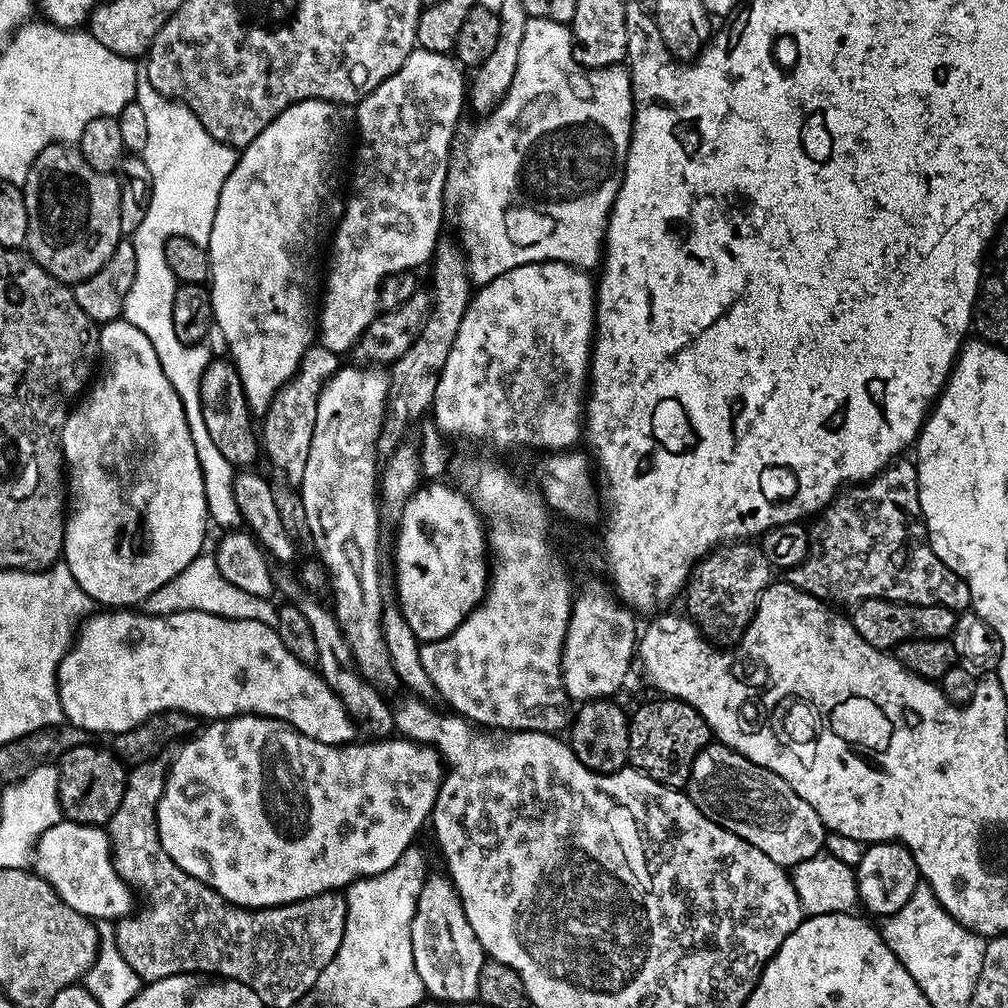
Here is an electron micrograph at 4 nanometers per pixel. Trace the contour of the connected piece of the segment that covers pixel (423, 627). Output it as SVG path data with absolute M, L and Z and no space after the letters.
M428 482L417 488L416 493L404 503L403 508L399 509L400 525L396 528L396 596L394 596L394 600L395 603L400 605L410 630L414 632L416 639L421 642L441 640L449 636L463 622L464 617L469 616L480 605L480 601L484 599L484 594L487 592L490 583L490 560L485 521L463 491L457 490L455 487L452 489L450 485L440 483L444 482Z

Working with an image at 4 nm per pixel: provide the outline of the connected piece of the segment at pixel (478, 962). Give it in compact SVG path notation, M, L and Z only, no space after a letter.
M432 874L425 879L412 919L412 949L418 978L422 978L422 986L431 999L448 1000L453 1006L477 999L478 974L486 953L466 918L464 902L447 875Z

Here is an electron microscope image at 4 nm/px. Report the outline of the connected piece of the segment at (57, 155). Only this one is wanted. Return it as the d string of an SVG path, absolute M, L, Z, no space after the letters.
M56 143L46 146L33 160L28 177L22 185L26 198L26 218L28 219L27 251L42 270L46 270L56 280L74 286L90 274L102 270L106 258L114 254L122 239L122 218L118 218L118 182L110 172L99 172L82 158L79 147L71 143Z

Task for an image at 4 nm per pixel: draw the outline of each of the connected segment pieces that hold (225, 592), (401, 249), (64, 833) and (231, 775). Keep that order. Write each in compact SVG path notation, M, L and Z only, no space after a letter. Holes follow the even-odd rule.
M201 554L192 560L192 568L179 572L166 586L158 586L154 594L150 594L142 602L143 611L150 616L165 616L171 612L209 612L215 616L226 616L242 620L257 620L263 624L275 625L277 605L271 599L255 597L244 593L238 586L231 585L215 569L213 555ZM198 568L209 568L209 572L196 572Z
M416 48L406 58L406 62L386 82L382 82L377 88L355 105L356 124L360 127L360 149L356 152L356 169L352 172L352 197L345 199L342 211L339 213L341 224L336 228L336 237L332 240L332 261L328 264L328 281L324 284L324 305L318 312L318 340L326 350L337 354L344 354L351 349L356 340L370 326L370 322L378 314L381 307L380 283L387 276L394 276L401 272L419 269L419 264L427 265L431 261L441 239L440 223L446 217L446 205L444 202L444 183L448 180L448 165L450 157L448 151L452 148L452 131L456 128L456 122L460 118L460 110L466 106L466 76L461 65L451 55L443 52L428 52L424 48Z
M65 820L56 823L36 841L32 866L40 877L54 886L55 892L71 909L88 919L114 922L129 915L135 907L133 889L116 872L111 840L99 825Z
M271 716L216 718L209 724L212 724L209 728L201 727L175 749L176 757L172 765L167 765L164 789L160 801L156 803L156 829L162 850L166 850L168 857L183 872L190 874L190 878L198 878L198 882L210 886L218 895L226 898L226 902L237 904L240 908L276 908L280 904L293 904L299 900L309 900L311 896L321 896L323 892L347 889L348 885L364 876L390 870L390 866L402 858L405 850L413 847L415 840L412 839L419 834L420 827L429 823L442 779L441 757L431 747L403 738L382 738L377 742L368 742L372 744L323 744L303 736L291 724L273 720Z

